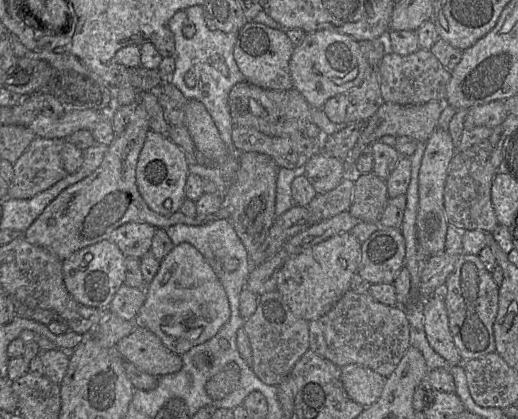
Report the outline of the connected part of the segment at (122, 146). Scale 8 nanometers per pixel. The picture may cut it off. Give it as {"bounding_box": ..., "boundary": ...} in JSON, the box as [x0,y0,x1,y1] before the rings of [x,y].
{"bounding_box":[22,103,212,261],"boundary":[[[142,103],[132,104],[134,112],[125,130],[108,146],[99,167],[87,177],[66,187],[22,233],[24,239],[55,254],[61,261],[88,245],[109,239],[111,232],[127,222],[146,222],[156,228],[167,228],[178,223],[202,225],[212,222],[209,216],[186,216],[177,211],[161,215],[148,207],[136,185],[136,166],[150,130],[148,114]]]}

